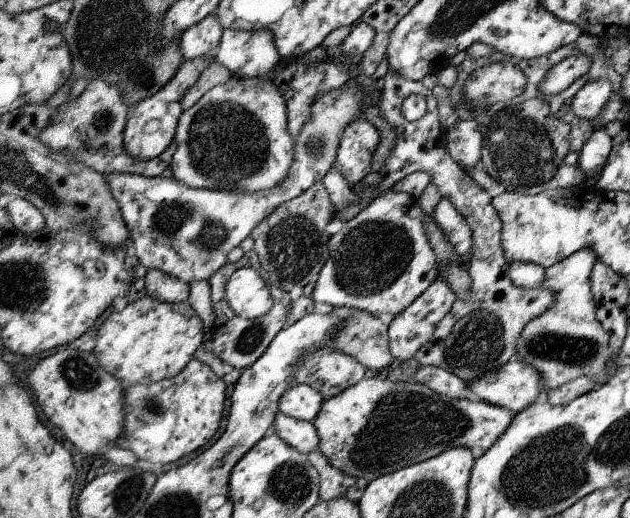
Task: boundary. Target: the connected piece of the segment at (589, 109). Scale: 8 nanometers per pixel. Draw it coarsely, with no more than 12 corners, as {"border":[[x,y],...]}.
{"border":[[611,81],[587,82],[571,100],[575,118],[599,123]]}

